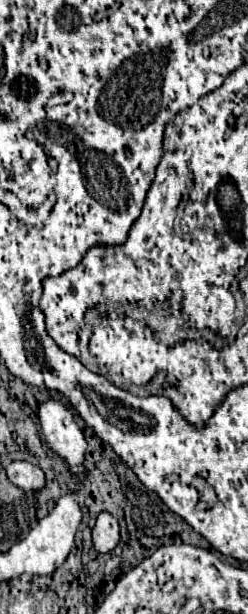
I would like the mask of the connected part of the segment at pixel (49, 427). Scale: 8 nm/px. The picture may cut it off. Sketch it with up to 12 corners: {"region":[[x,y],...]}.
{"region":[[56,399],[40,405],[50,451],[70,473],[85,473],[86,439]]}

